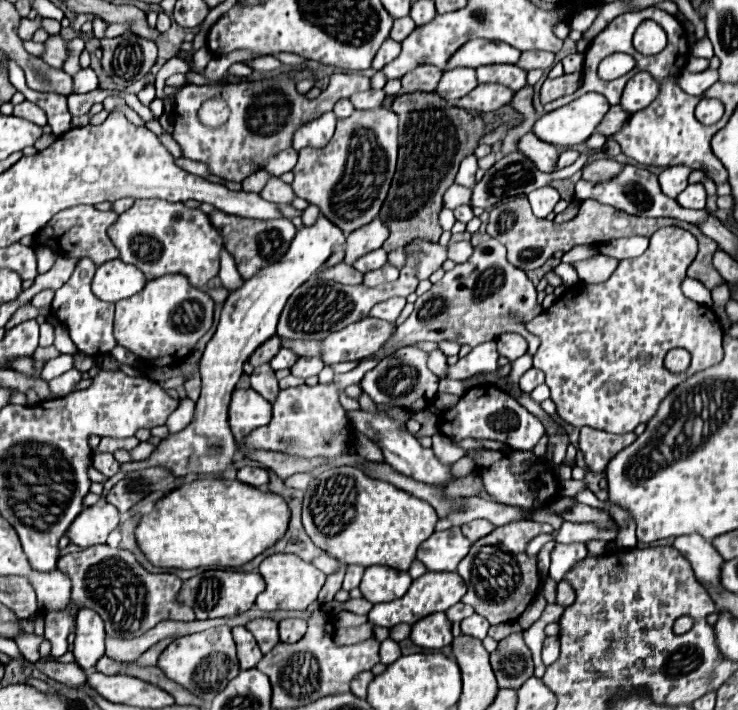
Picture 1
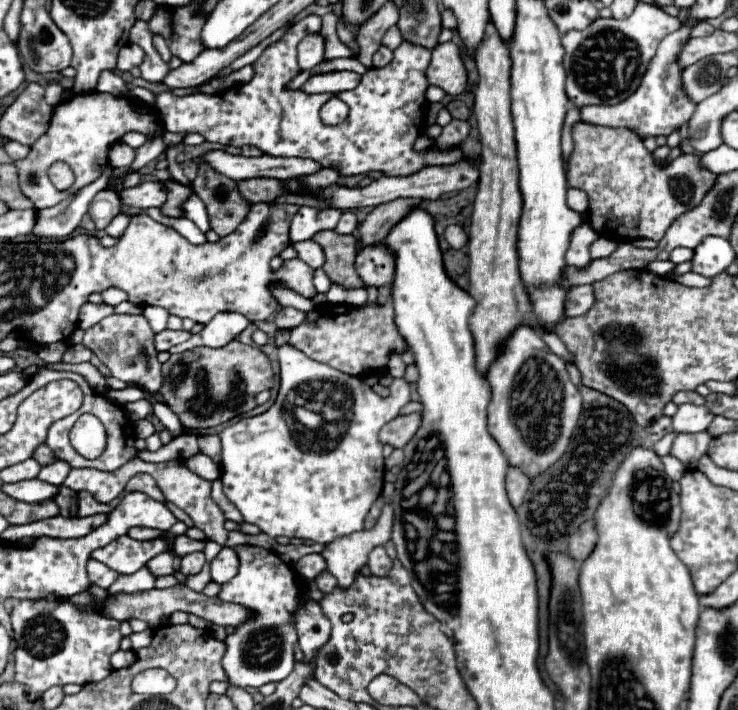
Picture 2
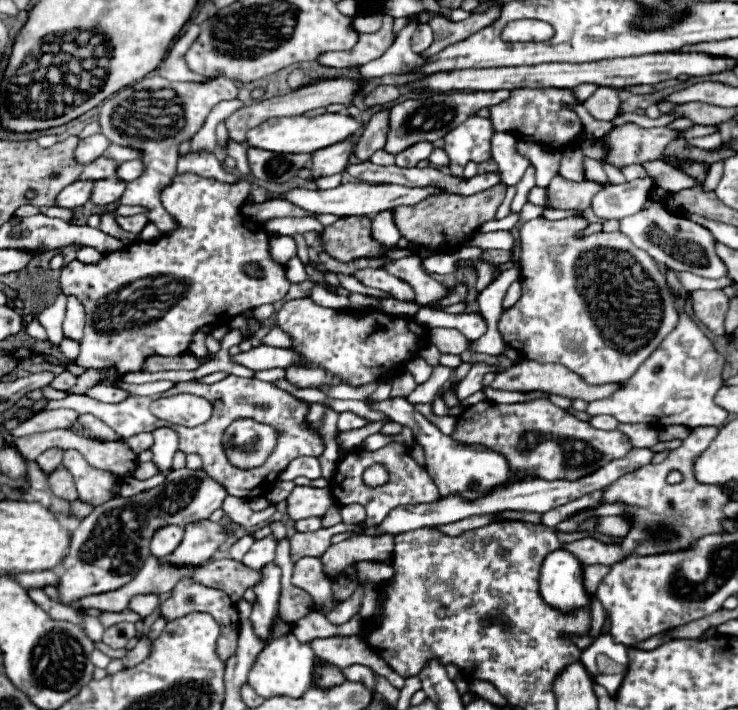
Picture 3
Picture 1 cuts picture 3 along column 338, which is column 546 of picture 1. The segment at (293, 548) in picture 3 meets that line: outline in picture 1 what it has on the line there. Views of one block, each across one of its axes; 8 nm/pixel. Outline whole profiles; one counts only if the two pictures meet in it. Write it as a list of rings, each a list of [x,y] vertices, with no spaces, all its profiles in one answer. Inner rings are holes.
[[[516,520],[500,528],[494,528],[488,536],[476,540],[468,556],[458,564],[458,574],[468,584],[468,592],[462,604],[470,604],[476,614],[484,616],[492,626],[516,620],[528,604],[536,598],[540,576],[536,560],[526,556],[526,544],[538,534],[550,534],[554,528],[550,524],[540,524],[534,520]]]

